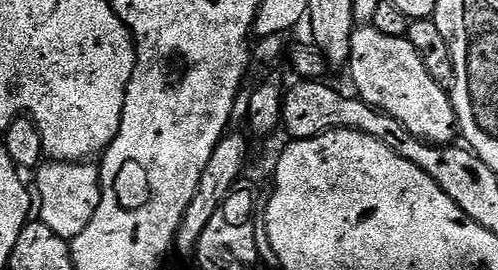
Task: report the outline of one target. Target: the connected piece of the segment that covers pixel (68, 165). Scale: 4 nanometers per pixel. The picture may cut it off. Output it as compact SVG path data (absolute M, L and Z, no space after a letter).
M50 162L41 165L36 170L35 176L37 176L37 187L39 189L39 197L37 193L37 215L43 225L49 227L55 235L59 235L68 241L77 235L81 235L81 231L85 231L89 219L93 219L93 211L97 211L101 199L99 170L100 166L95 163Z

